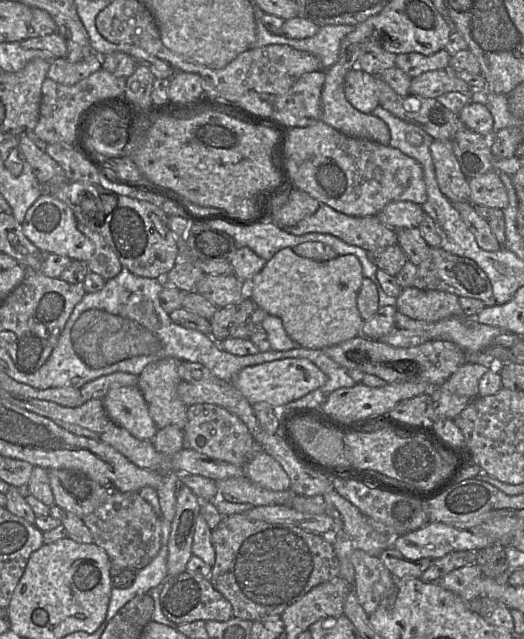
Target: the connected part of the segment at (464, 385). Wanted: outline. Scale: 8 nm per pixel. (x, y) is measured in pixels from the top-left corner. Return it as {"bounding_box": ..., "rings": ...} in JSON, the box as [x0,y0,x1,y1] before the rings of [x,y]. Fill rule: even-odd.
{"bounding_box":[439,359,503,399],"rings":[[[497,359],[489,364],[489,368],[478,363],[466,363],[439,387],[451,394],[475,399],[478,397],[478,384],[481,377],[489,369],[500,373],[502,366],[503,363]]]}

